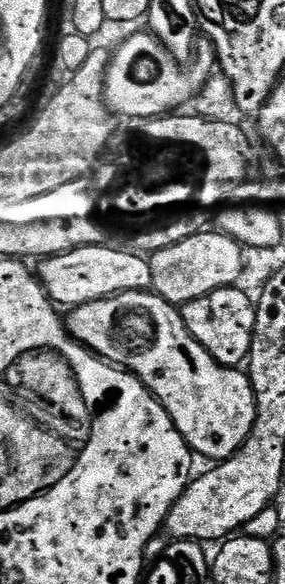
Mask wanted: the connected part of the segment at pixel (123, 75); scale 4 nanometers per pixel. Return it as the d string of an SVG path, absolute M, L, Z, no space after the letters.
M133 33L117 50L112 50L105 72L105 104L118 118L152 119L180 110L177 108L180 105L188 106L205 81L215 73L217 53L207 39L196 42L196 59L194 69L181 70L182 62L174 58L152 33Z

